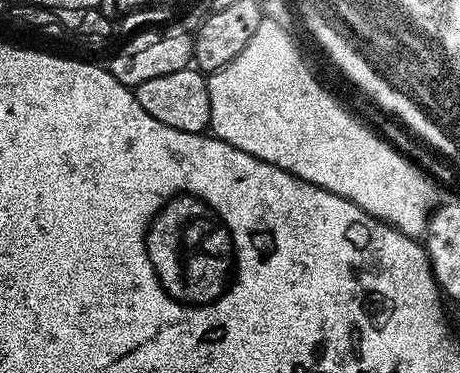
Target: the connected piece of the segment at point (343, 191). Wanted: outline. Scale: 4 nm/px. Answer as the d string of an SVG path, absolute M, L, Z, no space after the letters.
M264 21L261 25L257 25L255 39L249 41L249 45L245 49L241 49L241 53L237 57L233 57L233 61L229 65L225 65L220 71L214 72L213 77L208 78L207 88L209 89L209 105L211 106L213 134L215 138L225 141L237 149L241 149L261 161L265 161L269 165L277 165L281 169L287 170L291 175L295 175L307 183L317 185L329 193L345 197L367 215L372 215L373 218L381 220L382 223L391 224L392 227L396 227L400 233L409 236L411 239L422 240L426 236L427 220L429 212L433 207L433 202L431 203L432 180L419 167L409 165L408 160L401 157L398 151L388 146L378 134L372 131L372 128L366 122L360 122L358 118L353 117L350 110L346 109L346 111L343 111L342 105L335 103L334 97L327 95L326 89L319 87L318 81L311 79L309 72L303 71L303 59L301 56L295 55L295 43L290 37L289 32L279 31L277 24L271 23L271 21Z

